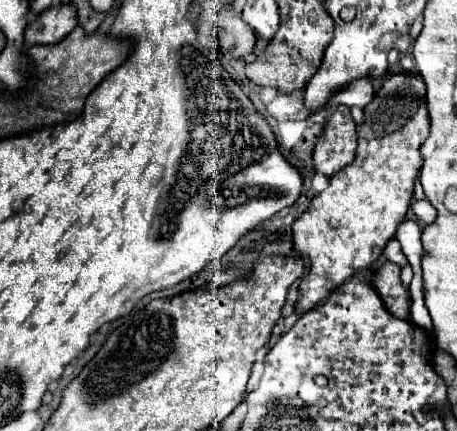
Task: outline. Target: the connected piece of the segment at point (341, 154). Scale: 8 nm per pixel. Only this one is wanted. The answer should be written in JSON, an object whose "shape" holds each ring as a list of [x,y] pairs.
{"shape":[[[336,106],[336,110],[328,116],[326,130],[314,148],[314,168],[324,176],[334,176],[340,168],[348,166],[356,154],[356,124],[350,116],[348,106]]]}

